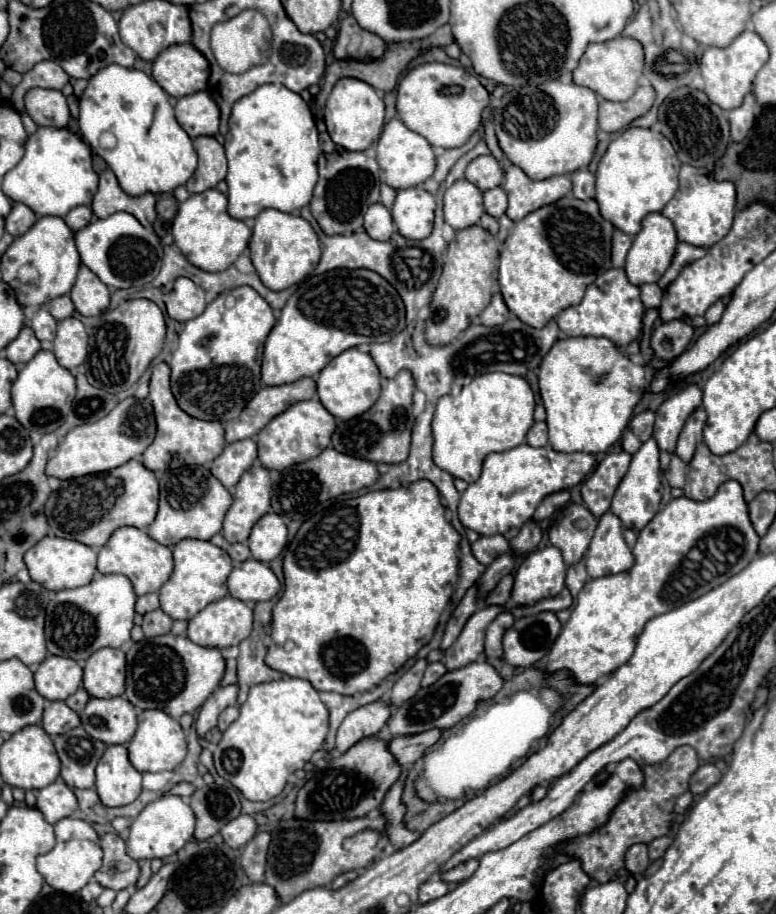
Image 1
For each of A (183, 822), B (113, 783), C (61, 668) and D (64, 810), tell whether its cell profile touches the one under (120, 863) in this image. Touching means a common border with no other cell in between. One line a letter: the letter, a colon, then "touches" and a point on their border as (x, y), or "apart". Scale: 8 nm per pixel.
A: touches (127, 853)
B: apart
C: apart
D: apart

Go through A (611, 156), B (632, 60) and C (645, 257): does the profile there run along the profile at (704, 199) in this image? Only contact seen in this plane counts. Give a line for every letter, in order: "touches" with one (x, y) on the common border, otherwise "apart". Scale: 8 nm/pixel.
A: touches (675, 191)
B: apart
C: touches (673, 225)

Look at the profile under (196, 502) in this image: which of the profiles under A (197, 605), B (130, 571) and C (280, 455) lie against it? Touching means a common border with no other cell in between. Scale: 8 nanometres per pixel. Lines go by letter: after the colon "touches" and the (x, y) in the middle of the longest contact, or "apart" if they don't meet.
A: touches (191, 538)
B: touches (157, 540)
C: apart

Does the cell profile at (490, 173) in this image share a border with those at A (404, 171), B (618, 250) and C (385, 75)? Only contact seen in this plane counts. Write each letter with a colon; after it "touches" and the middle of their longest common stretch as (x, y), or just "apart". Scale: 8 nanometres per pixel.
A: apart
B: apart
C: apart

